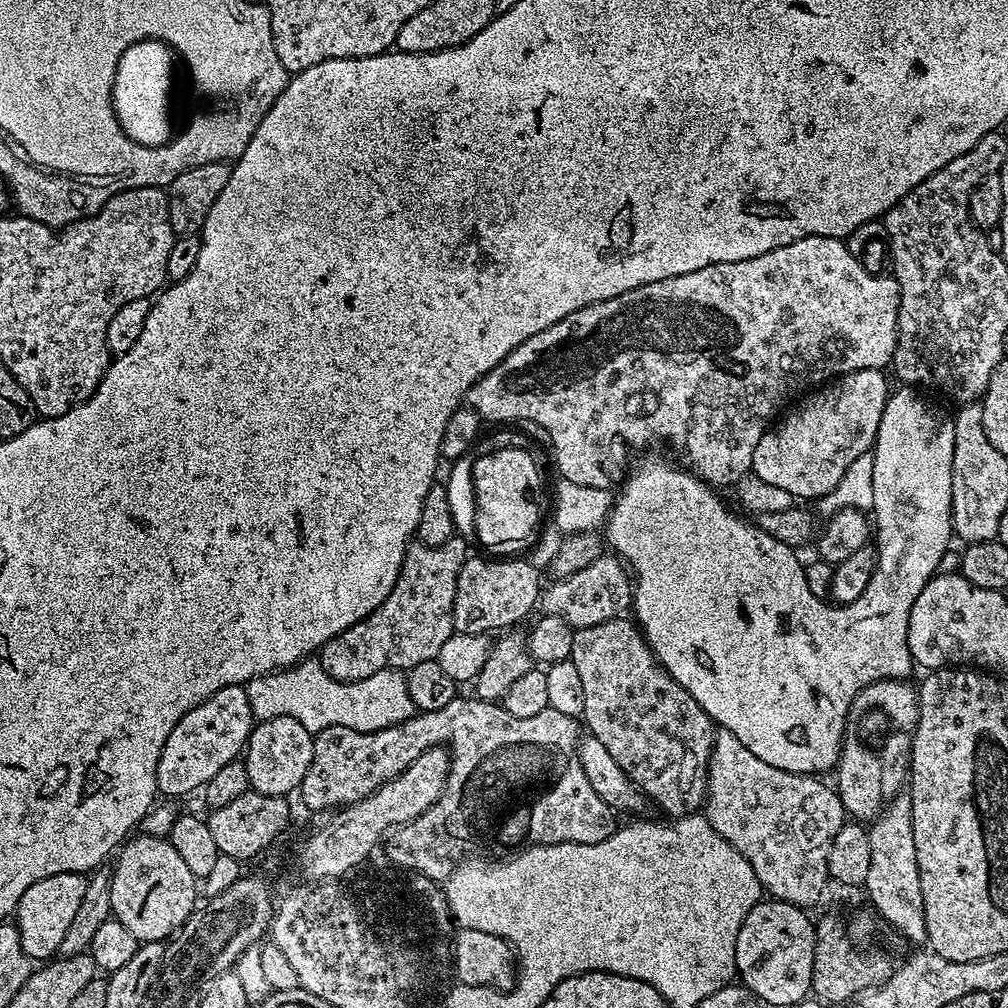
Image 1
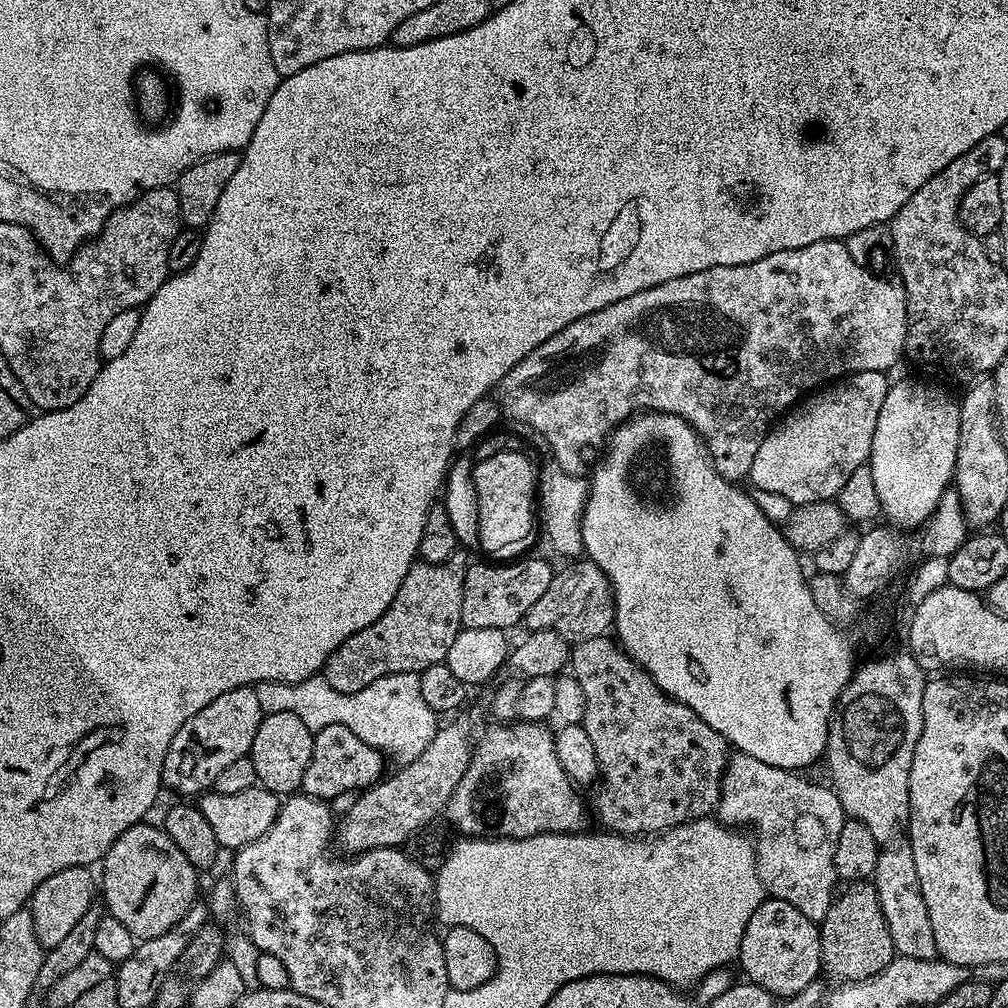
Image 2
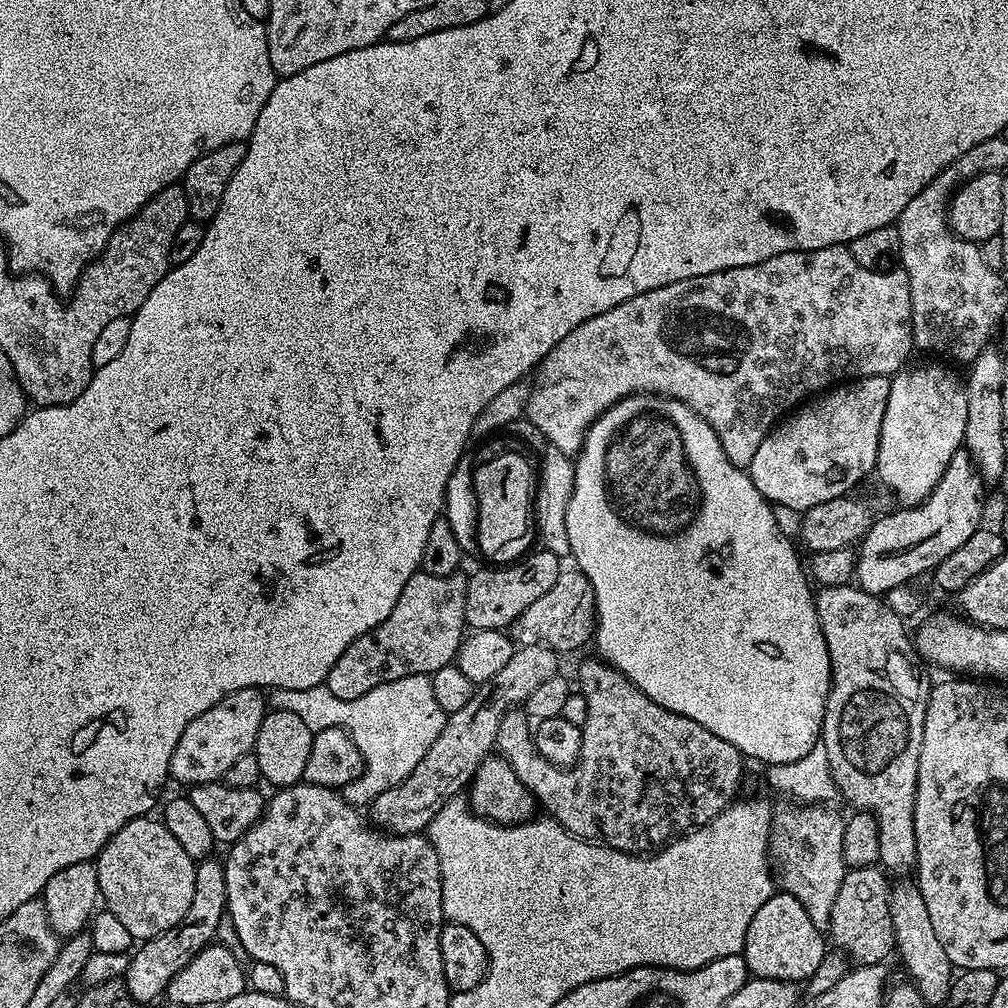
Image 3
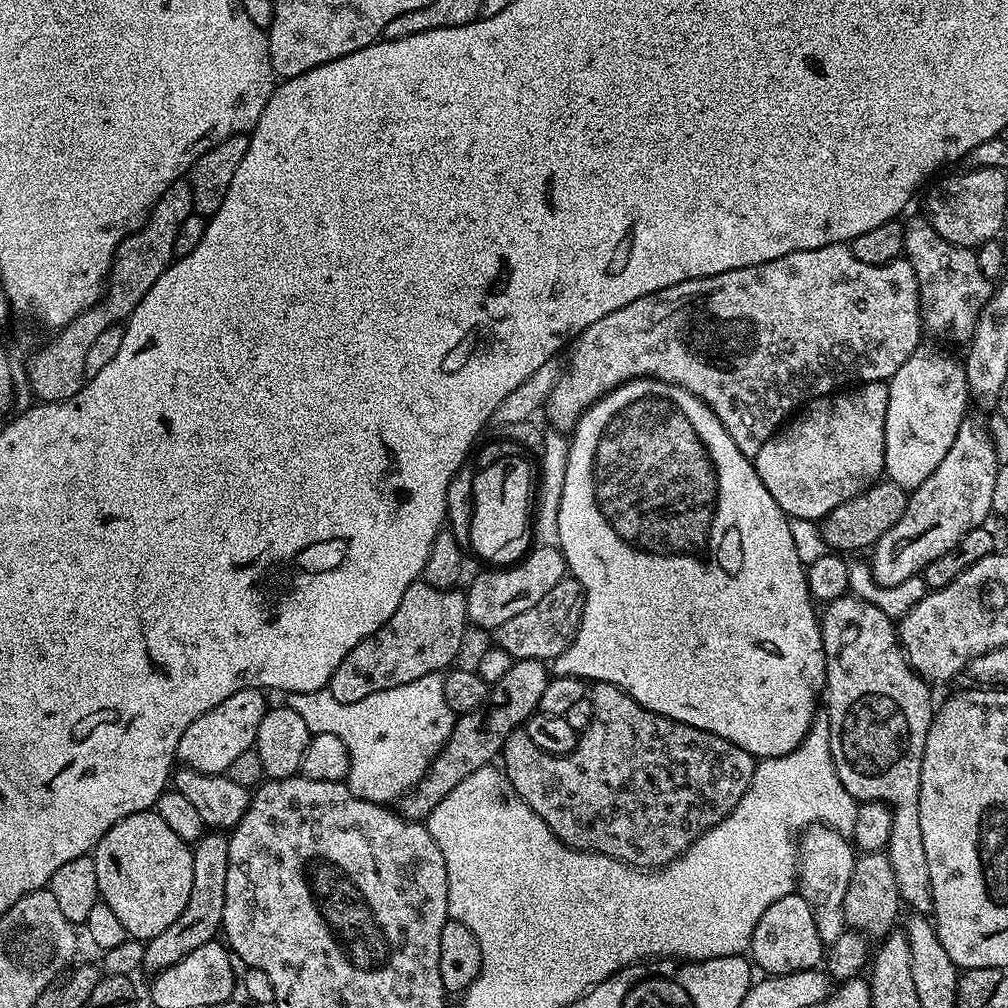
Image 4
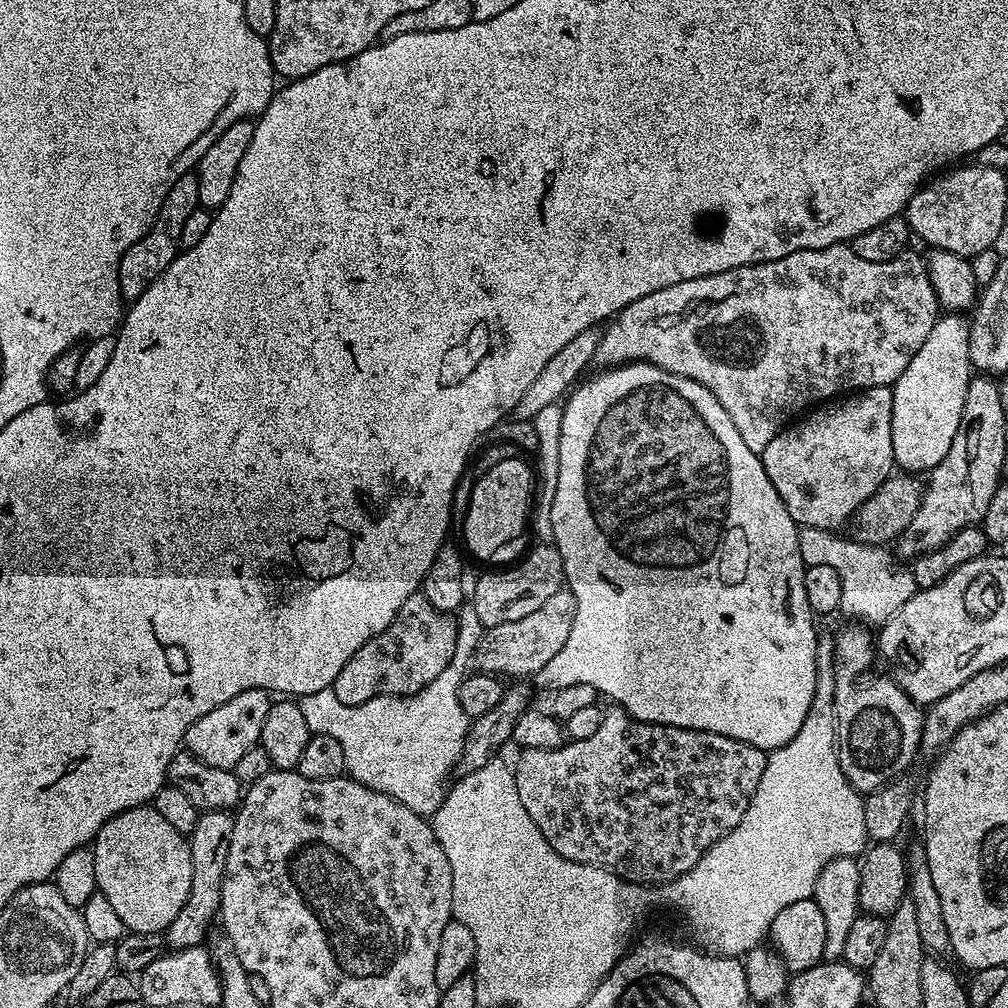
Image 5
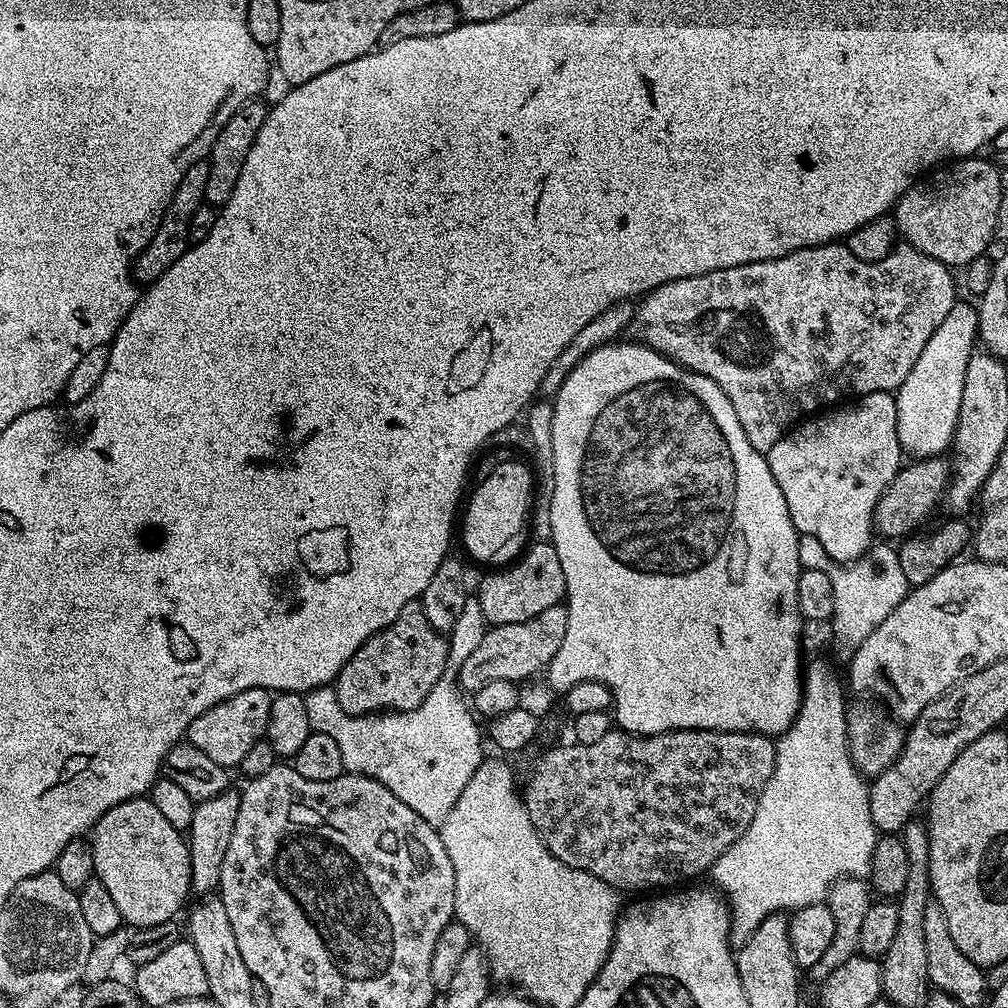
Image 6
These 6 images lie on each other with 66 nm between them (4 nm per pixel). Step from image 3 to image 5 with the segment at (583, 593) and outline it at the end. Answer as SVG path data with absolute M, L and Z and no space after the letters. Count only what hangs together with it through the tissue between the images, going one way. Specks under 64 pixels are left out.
M561 590L558 594L553 594L544 605L538 606L538 610L526 614L526 618L518 618L518 622L502 622L502 626L485 628L476 647L475 667L481 672L491 672L501 678L507 678L507 676L516 676L512 678L535 677L536 672L542 670L542 666L546 666L546 662L550 662L550 658L554 658L554 654L562 650L562 646L566 646L566 638L570 638L570 626L574 626L575 609L574 594Z

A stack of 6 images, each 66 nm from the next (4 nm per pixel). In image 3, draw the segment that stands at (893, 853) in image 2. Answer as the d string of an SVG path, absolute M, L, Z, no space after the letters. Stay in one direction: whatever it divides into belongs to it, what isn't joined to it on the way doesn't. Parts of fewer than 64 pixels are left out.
M900 878L891 885L890 922L894 922L895 951L908 967L911 983L922 994L929 1006L943 1005L954 979L954 969L950 958L946 958L946 950L942 950L942 942L934 934L934 926L930 923L930 914L926 910L926 898L922 898L920 887L911 879Z

